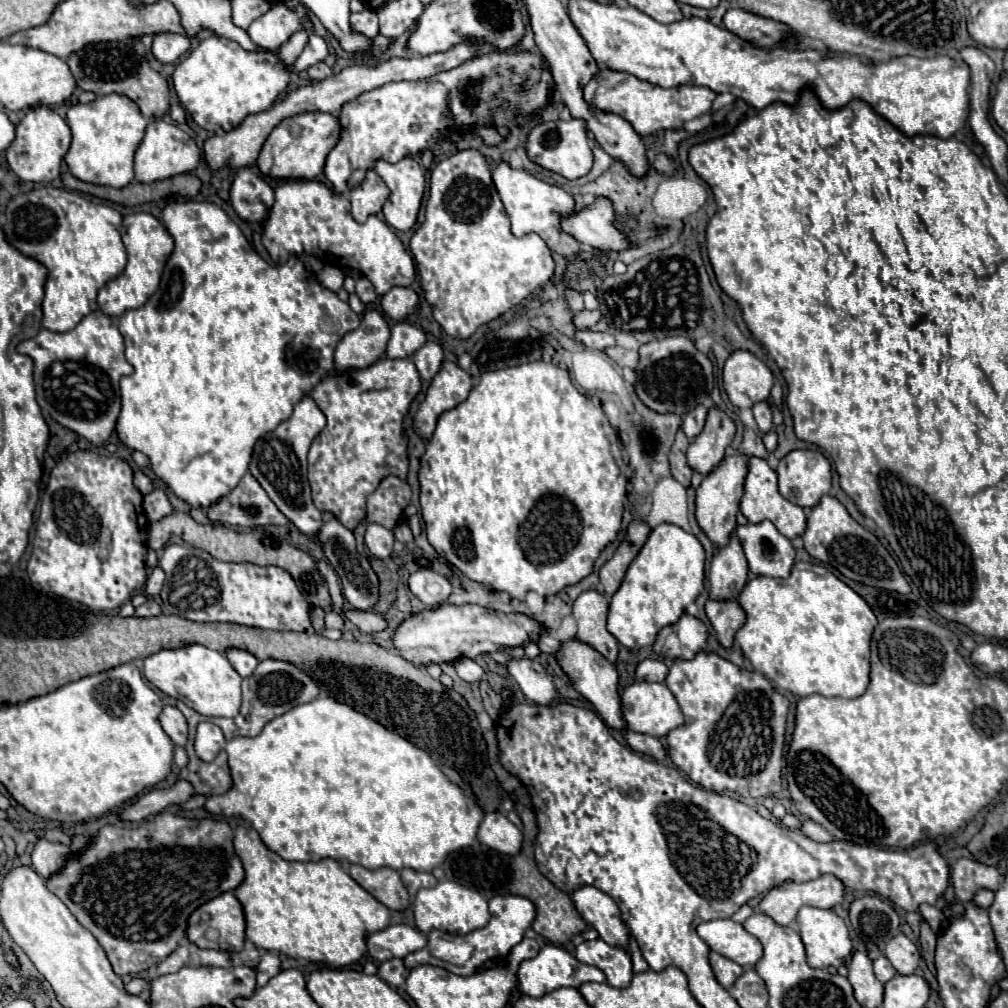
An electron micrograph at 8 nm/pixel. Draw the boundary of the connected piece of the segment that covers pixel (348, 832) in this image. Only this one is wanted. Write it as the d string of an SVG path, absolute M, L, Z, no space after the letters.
M316 697L310 703L298 705L290 709L288 713L272 719L260 735L256 737L236 737L226 743L226 753L228 753L228 765L232 771L232 781L234 787L228 793L210 797L206 803L206 809L212 811L214 815L220 817L244 817L246 821L252 823L252 827L260 833L262 841L280 857L286 861L320 861L320 859L336 859L336 861L348 861L348 863L358 863L366 869L380 869L380 867L392 867L392 869L402 869L410 867L416 871L432 871L436 865L442 865L446 855L464 847L470 847L476 841L478 825L484 817L484 811L476 803L476 799L468 797L460 785L452 783L442 769L436 765L436 761L420 747L410 743L408 739L400 737L398 733L392 733L378 721L370 719L368 715L352 709L350 705L344 705L332 697Z

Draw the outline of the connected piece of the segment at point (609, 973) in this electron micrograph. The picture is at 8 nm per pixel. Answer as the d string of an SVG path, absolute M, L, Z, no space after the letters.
M602 939L584 941L576 947L576 959L588 965L594 965L604 971L610 987L628 987L632 981L632 963L630 955L620 947L610 947Z

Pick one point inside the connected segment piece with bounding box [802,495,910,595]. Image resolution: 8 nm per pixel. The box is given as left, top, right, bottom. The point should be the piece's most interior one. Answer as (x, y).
(856, 553)

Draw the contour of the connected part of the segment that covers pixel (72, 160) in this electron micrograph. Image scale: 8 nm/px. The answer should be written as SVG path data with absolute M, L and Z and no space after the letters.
M116 93L94 99L86 105L72 105L66 113L66 123L72 131L72 145L64 161L68 163L74 177L94 185L126 187L134 179L134 153L144 137L146 119L138 105Z

